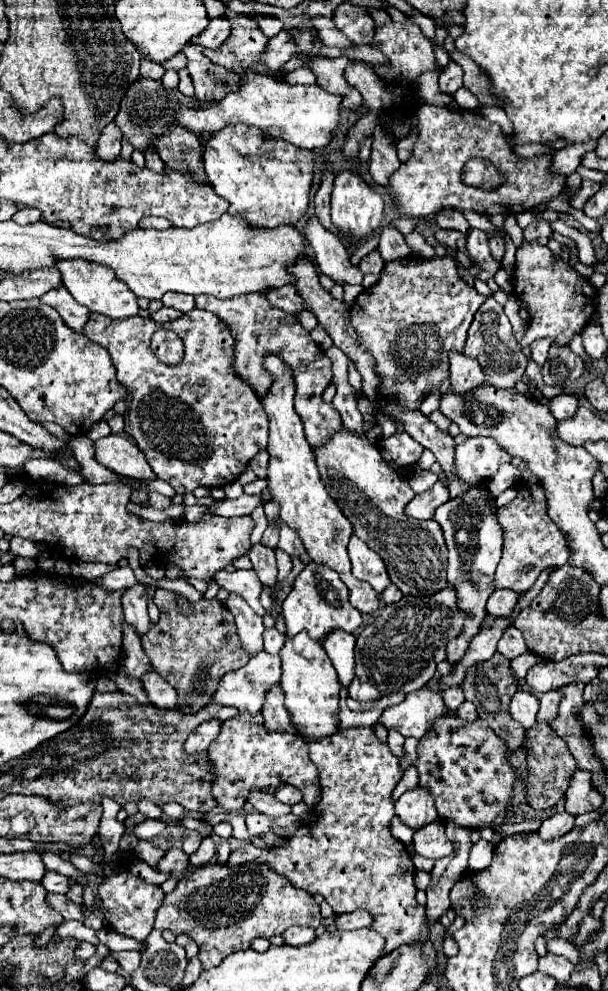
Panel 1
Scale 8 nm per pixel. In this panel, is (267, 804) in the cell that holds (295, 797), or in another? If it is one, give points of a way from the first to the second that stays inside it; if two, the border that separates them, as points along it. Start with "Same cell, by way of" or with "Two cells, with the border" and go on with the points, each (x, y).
Two cells, with the border (272, 792), (274, 796), (279, 801), (281, 801), (281, 803), (291, 806)

